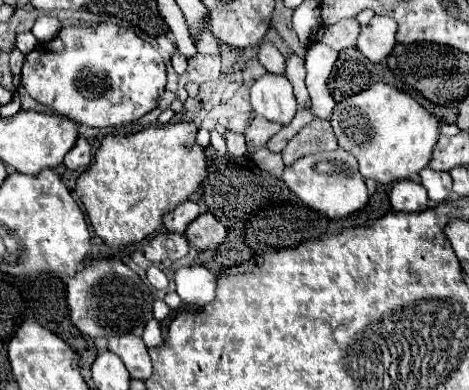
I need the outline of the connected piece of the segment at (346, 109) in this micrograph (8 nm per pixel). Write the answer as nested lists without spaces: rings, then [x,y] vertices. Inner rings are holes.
[[[376,83],[370,89],[336,103],[330,123],[338,137],[338,145],[358,159],[362,177],[382,185],[410,179],[414,173],[420,173],[430,165],[432,149],[438,143],[436,117],[414,97],[386,83]]]

